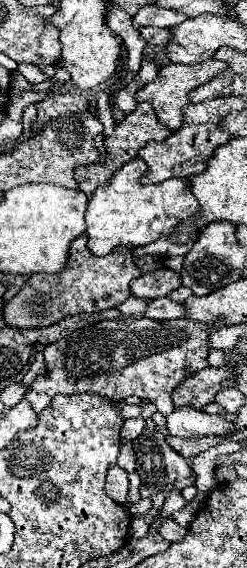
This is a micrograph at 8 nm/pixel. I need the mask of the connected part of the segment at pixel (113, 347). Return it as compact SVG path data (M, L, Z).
M121 318L115 322L85 326L45 348L47 374L31 384L25 398L37 412L41 412L49 406L55 394L99 392L115 400L137 396L151 400L167 417L173 412L171 392L175 386L209 366L209 332L211 326L187 318L167 322L151 318Z

